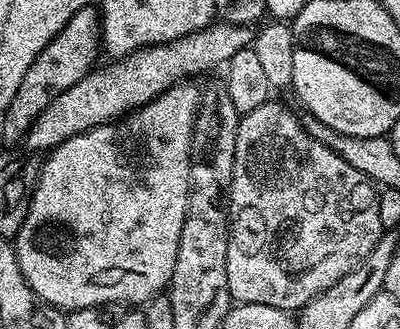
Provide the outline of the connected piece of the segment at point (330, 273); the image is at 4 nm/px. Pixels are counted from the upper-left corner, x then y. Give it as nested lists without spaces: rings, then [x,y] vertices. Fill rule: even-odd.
[[[274,101],[263,103],[238,120],[232,175],[235,183],[230,191],[237,199],[249,191],[249,199],[277,203],[281,211],[301,211],[301,207],[305,207],[305,215],[317,215],[317,203],[321,203],[322,211],[332,214],[339,207],[339,199],[341,205],[357,200],[367,205],[360,209],[360,214],[337,219],[337,231],[329,231],[329,227],[325,227],[325,231],[309,231],[309,227],[305,227],[305,231],[301,231],[301,227],[297,227],[297,231],[285,231],[285,227],[257,227],[257,231],[253,231],[253,227],[241,227],[241,219],[232,215],[228,239],[245,243],[245,251],[227,251],[232,284],[230,300],[300,312],[316,295],[331,289],[335,281],[356,269],[381,241],[379,191],[373,181],[359,169],[352,168],[325,143],[307,134],[300,118]],[[277,231],[281,231],[281,243],[277,243]],[[273,255],[277,255],[277,263],[273,263]]]

